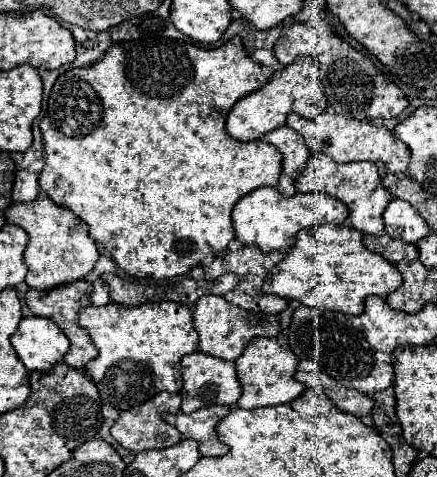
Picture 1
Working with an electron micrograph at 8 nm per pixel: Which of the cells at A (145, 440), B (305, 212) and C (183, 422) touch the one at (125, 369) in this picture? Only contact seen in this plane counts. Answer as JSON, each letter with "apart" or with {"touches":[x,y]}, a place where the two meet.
{"A":{"touches":[149,399]},"B":"apart","C":"apart"}

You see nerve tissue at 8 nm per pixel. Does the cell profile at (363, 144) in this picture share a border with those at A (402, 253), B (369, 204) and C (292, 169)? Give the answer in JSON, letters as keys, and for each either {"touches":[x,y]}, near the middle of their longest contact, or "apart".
{"A":"apart","B":{"touches":[344,162]},"C":{"touches":[301,135]}}

